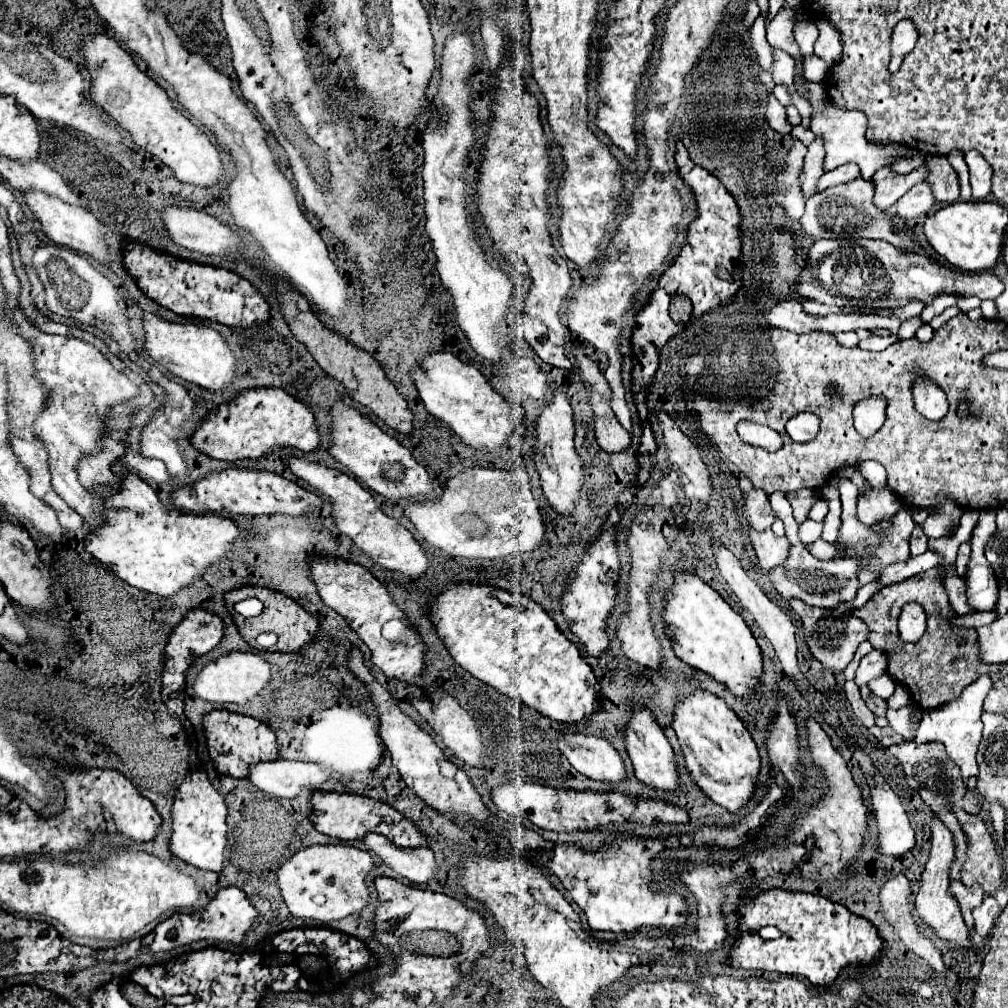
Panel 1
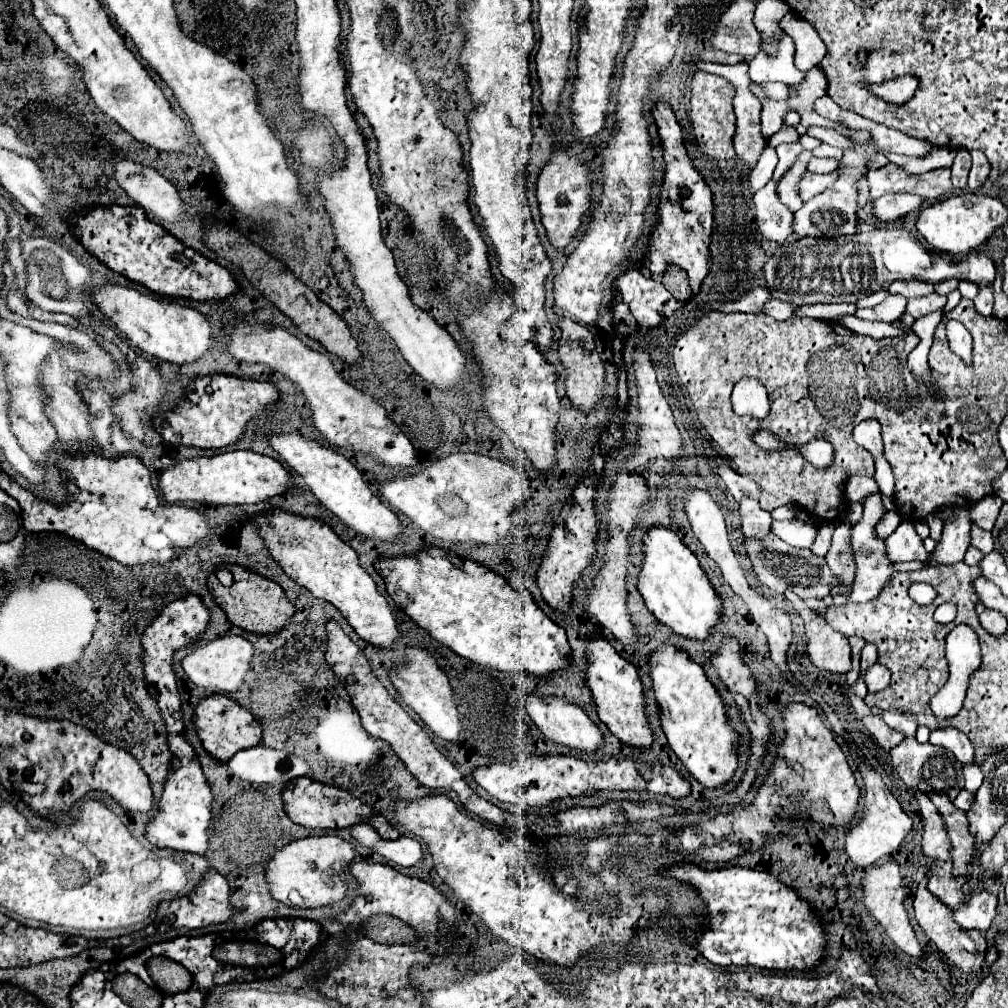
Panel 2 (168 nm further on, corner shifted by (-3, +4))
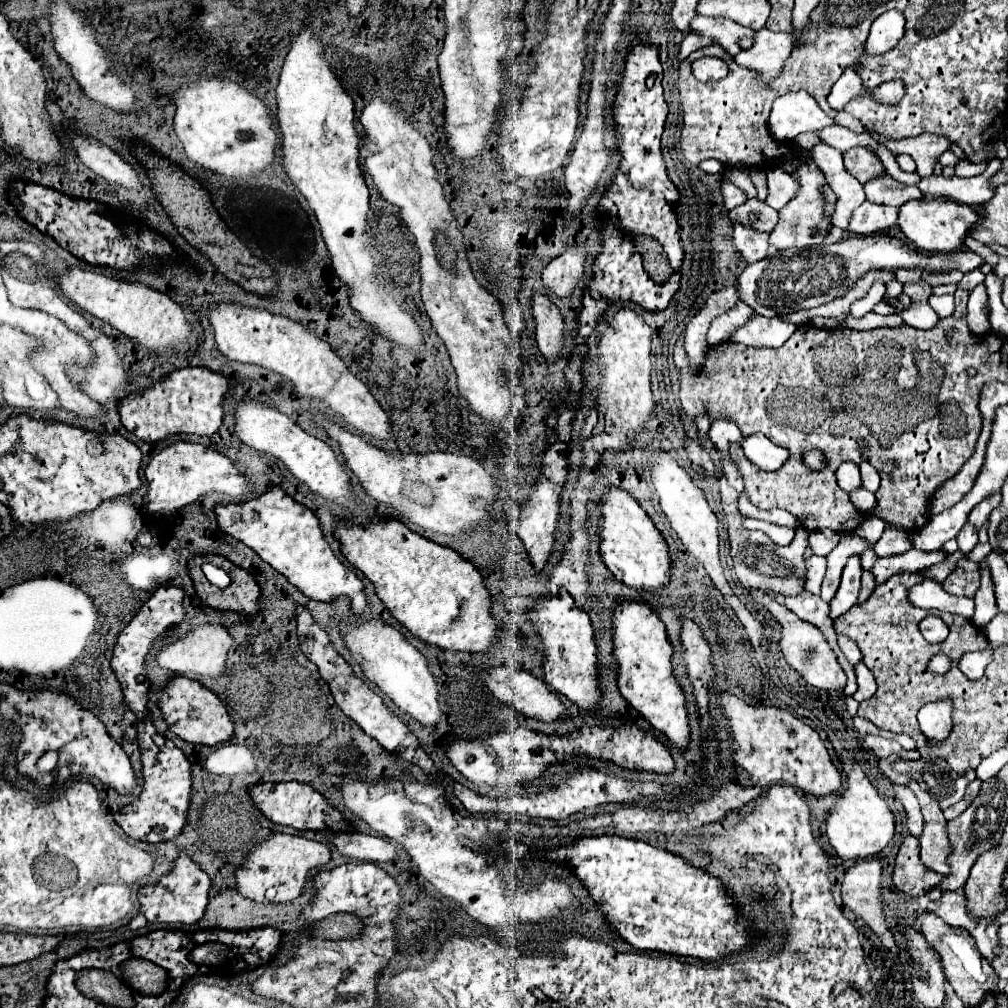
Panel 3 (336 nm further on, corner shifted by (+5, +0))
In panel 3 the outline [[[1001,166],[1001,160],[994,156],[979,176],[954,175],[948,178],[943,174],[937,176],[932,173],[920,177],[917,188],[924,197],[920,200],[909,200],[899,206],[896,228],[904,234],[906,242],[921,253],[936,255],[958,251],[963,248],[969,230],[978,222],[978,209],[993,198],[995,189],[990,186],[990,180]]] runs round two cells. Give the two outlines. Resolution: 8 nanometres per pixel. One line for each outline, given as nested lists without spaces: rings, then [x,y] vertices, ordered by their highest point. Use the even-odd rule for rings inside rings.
[[[994,156],[989,160],[986,170],[979,176],[954,175],[948,178],[943,174],[937,176],[932,173],[920,177],[917,188],[921,190],[924,197],[952,199],[972,209],[979,209],[993,198],[995,189],[990,186],[990,180],[1001,166],[1001,160]]]
[[[945,198],[909,200],[899,206],[896,228],[905,236],[906,242],[925,254],[949,253],[963,248],[968,232],[978,222],[980,210]]]

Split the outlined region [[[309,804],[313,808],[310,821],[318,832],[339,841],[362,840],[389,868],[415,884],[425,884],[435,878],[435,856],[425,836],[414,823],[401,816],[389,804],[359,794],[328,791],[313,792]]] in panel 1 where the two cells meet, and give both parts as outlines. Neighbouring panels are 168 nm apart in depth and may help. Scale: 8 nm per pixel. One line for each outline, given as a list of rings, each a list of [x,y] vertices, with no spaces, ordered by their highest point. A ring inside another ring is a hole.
[[[316,791],[311,794],[309,804],[313,808],[313,812],[310,813],[310,821],[313,822],[315,829],[324,835],[331,836],[333,839],[361,841],[367,834],[377,833],[386,836],[395,846],[406,848],[428,847],[425,836],[419,832],[417,826],[383,801],[353,793],[339,794],[339,792]]]
[[[370,833],[362,838],[365,846],[375,852],[389,868],[393,868],[399,876],[425,884],[435,878],[435,856],[430,847],[406,848],[395,846],[391,840],[381,834]]]

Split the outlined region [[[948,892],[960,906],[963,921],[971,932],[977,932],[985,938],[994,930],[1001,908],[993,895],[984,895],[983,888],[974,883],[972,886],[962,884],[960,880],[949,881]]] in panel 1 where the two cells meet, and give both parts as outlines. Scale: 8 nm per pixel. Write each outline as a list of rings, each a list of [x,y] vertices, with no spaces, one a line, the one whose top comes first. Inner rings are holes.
[[[960,880],[949,881],[948,892],[951,893],[952,898],[955,898],[960,906],[963,921],[971,932],[974,931],[974,920],[972,910],[979,907],[984,900],[984,891],[979,884],[974,883],[972,886],[962,884]]]
[[[984,895],[984,900],[979,907],[972,910],[974,920],[974,932],[981,938],[985,938],[994,930],[1001,908],[993,895]]]

